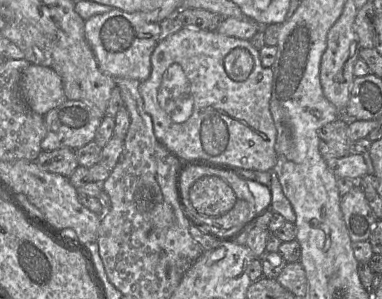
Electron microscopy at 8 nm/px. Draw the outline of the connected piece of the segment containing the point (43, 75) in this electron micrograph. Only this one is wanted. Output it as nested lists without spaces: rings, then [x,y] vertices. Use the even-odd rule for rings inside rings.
[[[29,64],[22,72],[19,87],[29,108],[43,116],[67,99],[61,77],[50,67]]]

